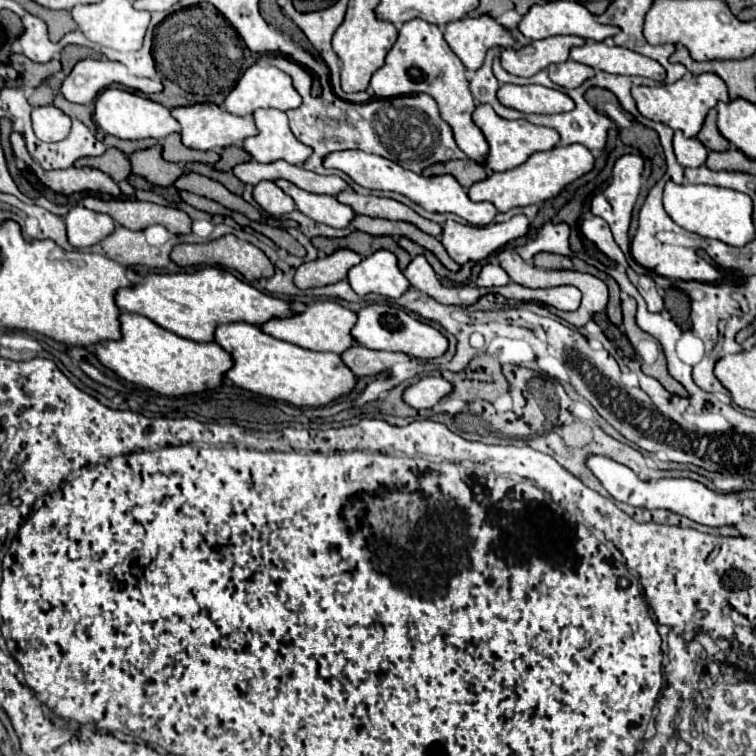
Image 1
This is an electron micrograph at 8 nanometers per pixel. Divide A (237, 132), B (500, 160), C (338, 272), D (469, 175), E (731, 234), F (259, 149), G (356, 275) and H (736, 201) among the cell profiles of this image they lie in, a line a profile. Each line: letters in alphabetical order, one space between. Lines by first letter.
A
B
C
D
E H
F
G

